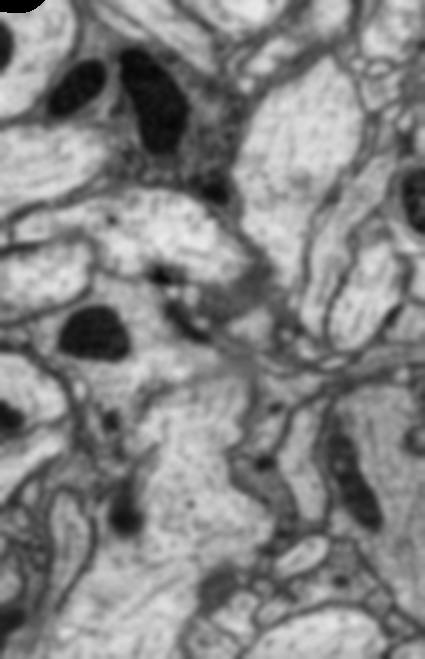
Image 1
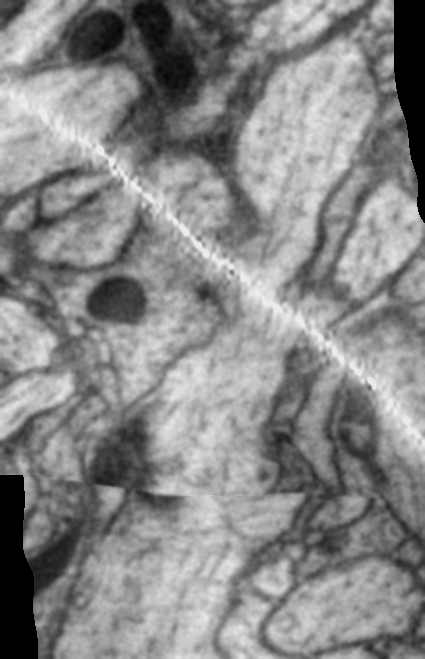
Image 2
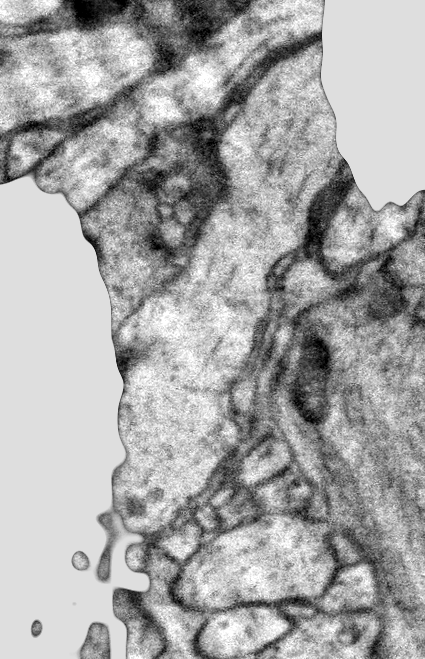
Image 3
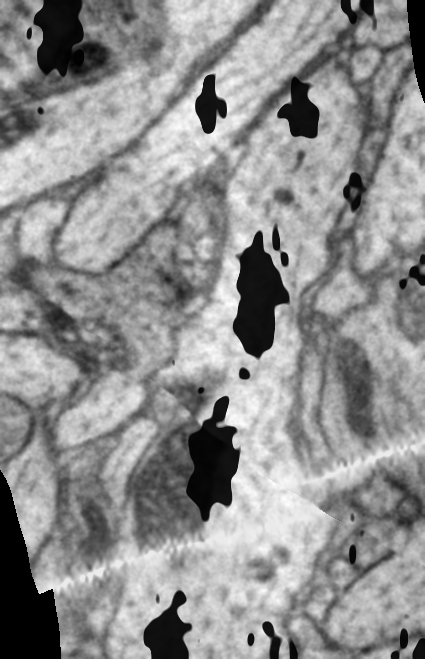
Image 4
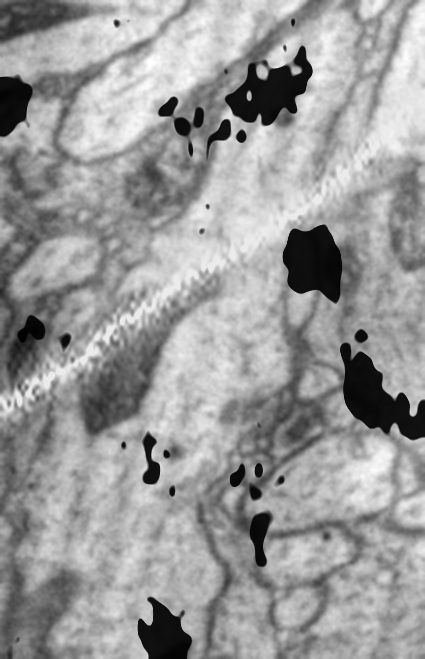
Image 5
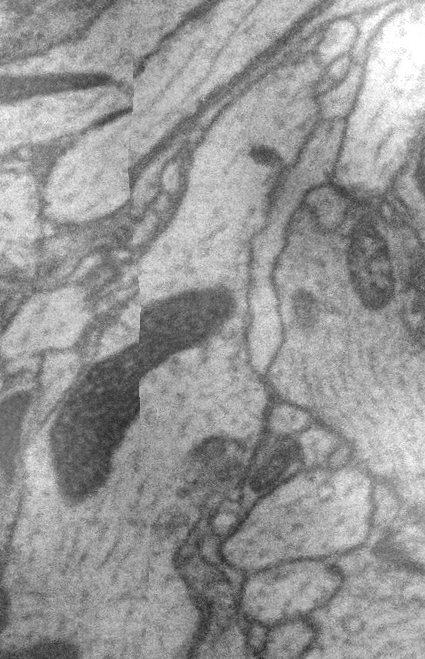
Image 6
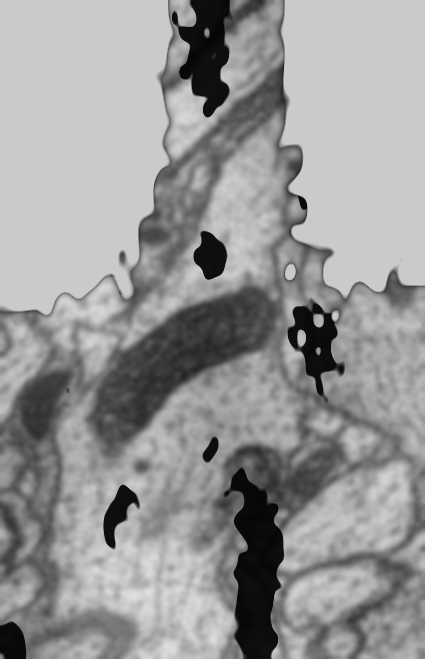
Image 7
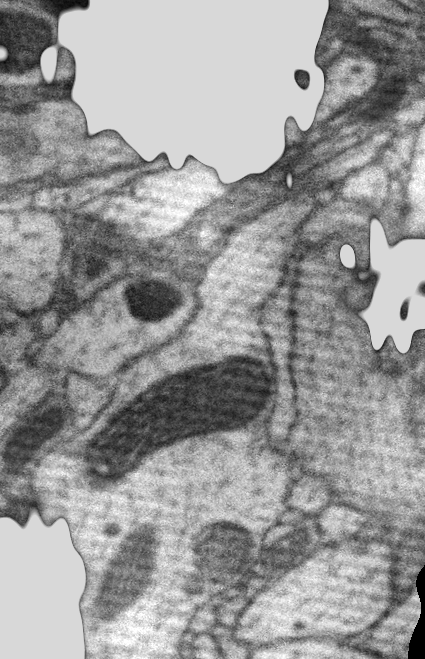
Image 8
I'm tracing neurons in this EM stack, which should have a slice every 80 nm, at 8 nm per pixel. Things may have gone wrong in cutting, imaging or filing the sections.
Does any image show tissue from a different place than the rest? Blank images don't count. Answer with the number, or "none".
none

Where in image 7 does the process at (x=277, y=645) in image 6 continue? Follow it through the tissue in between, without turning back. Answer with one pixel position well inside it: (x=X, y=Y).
(x=341, y=644)

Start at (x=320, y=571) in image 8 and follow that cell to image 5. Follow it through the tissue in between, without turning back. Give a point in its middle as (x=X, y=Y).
(x=340, y=478)

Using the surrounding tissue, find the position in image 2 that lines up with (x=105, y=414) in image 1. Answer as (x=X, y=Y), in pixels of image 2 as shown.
(x=101, y=367)

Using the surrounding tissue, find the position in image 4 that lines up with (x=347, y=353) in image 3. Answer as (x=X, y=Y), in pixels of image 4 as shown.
(x=389, y=370)

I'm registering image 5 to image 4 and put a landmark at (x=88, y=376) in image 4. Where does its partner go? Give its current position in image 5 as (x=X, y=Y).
(x=33, y=245)

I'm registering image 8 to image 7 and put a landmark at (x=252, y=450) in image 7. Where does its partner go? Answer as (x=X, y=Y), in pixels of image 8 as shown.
(x=224, y=525)

